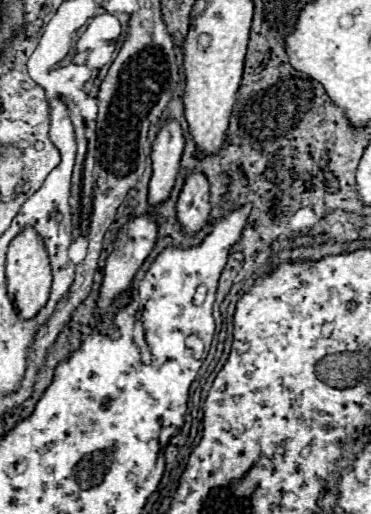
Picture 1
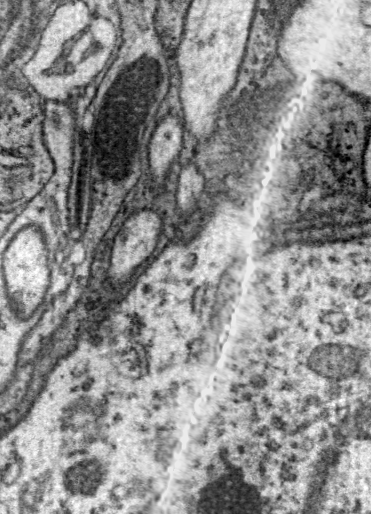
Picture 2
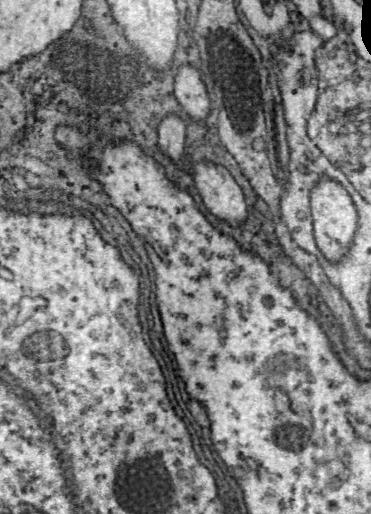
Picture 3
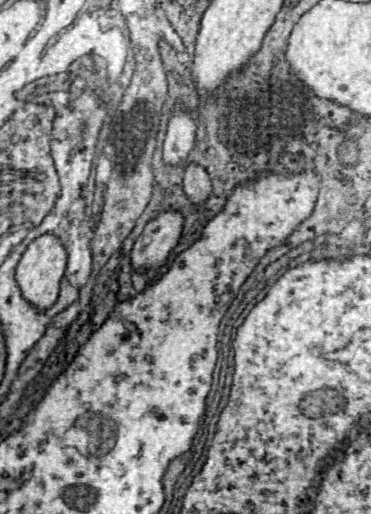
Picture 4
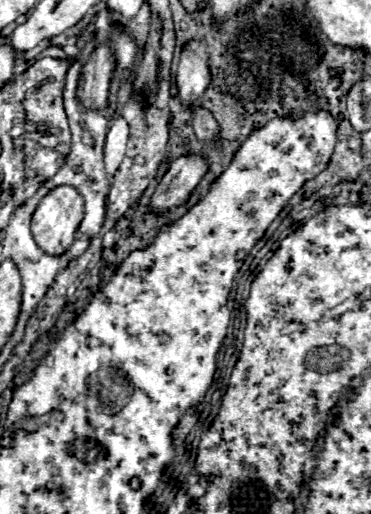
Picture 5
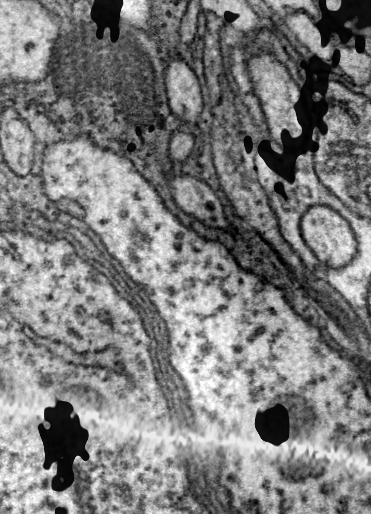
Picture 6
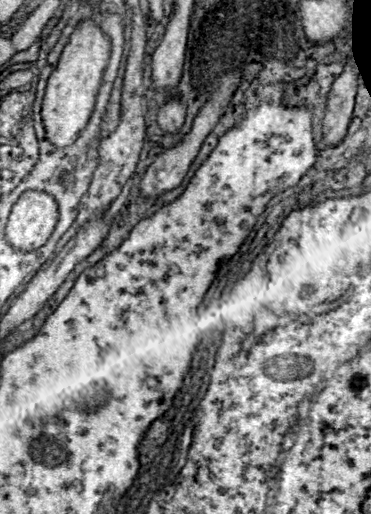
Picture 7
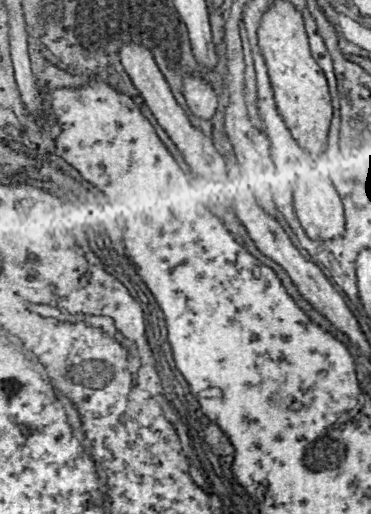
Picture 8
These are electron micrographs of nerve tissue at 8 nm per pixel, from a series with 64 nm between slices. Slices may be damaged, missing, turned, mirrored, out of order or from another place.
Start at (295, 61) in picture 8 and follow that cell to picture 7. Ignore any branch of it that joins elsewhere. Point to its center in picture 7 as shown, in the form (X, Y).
(69, 98)

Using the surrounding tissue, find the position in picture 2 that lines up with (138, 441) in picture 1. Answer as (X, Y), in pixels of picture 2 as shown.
(136, 449)

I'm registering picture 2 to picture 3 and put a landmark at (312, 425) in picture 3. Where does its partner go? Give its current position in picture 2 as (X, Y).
(54, 464)

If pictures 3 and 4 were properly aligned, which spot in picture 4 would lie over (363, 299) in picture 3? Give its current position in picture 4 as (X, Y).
(11, 363)

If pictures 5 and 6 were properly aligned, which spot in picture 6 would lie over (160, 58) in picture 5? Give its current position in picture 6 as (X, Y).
(218, 89)

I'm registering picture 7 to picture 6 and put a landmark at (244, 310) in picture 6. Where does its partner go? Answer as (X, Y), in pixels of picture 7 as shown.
(118, 296)

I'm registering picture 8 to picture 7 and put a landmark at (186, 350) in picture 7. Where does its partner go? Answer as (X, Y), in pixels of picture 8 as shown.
(179, 359)

